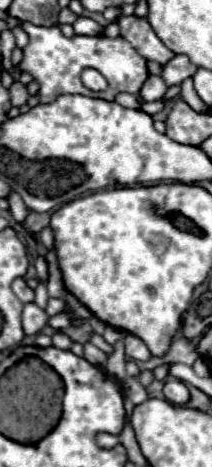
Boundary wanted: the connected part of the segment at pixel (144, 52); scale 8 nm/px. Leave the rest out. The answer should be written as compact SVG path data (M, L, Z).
M137 16L121 18L121 20L117 20L117 24L121 28L121 36L127 38L143 58L147 58L151 62L157 62L159 66L165 66L175 56L157 38L157 34L153 32L147 18L137 18Z

